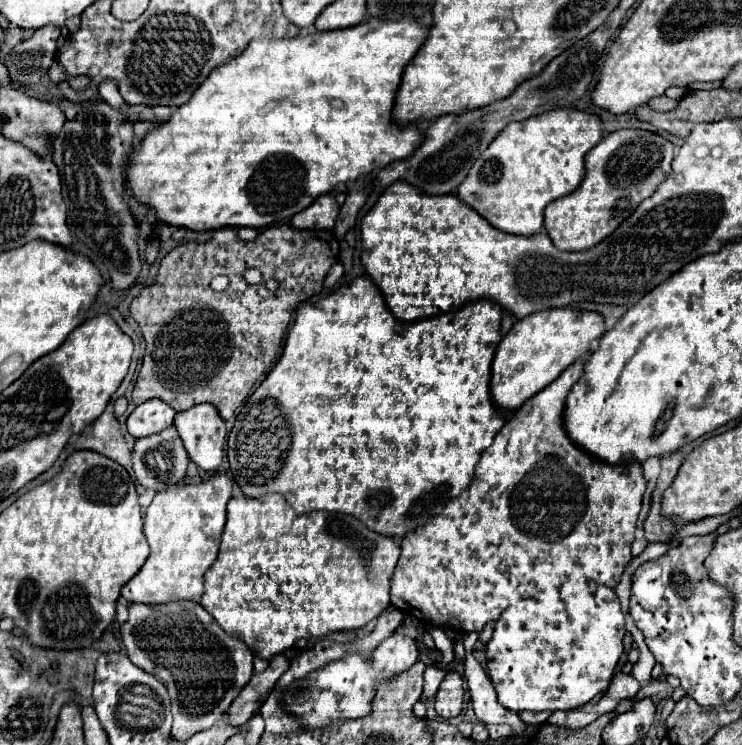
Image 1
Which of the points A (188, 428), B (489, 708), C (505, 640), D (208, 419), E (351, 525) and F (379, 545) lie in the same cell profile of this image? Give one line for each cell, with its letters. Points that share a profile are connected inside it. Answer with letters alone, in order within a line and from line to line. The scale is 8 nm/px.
A D
B
C
E F

